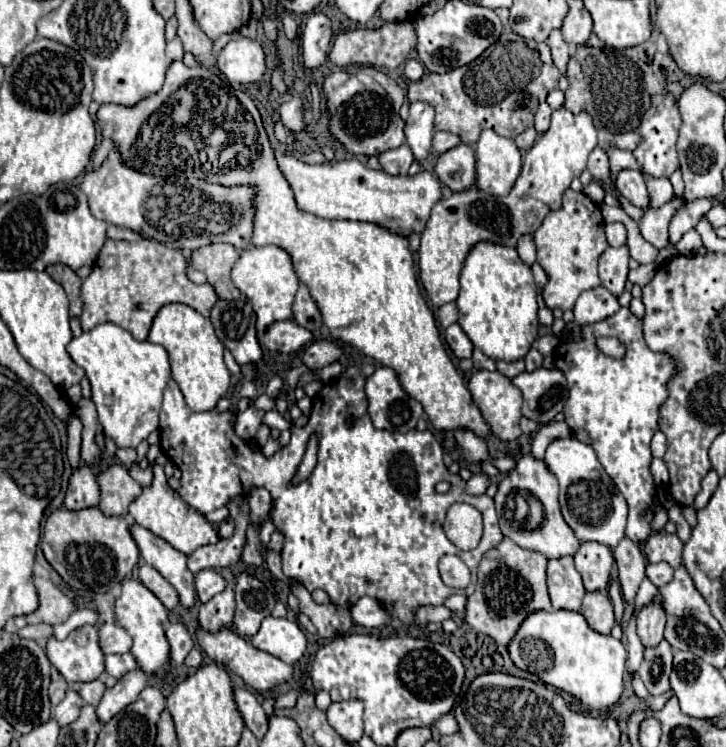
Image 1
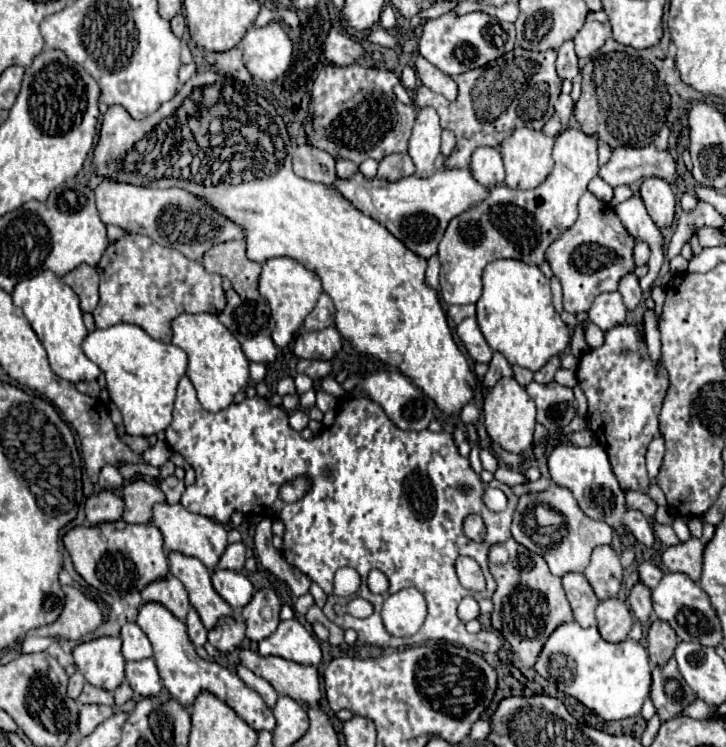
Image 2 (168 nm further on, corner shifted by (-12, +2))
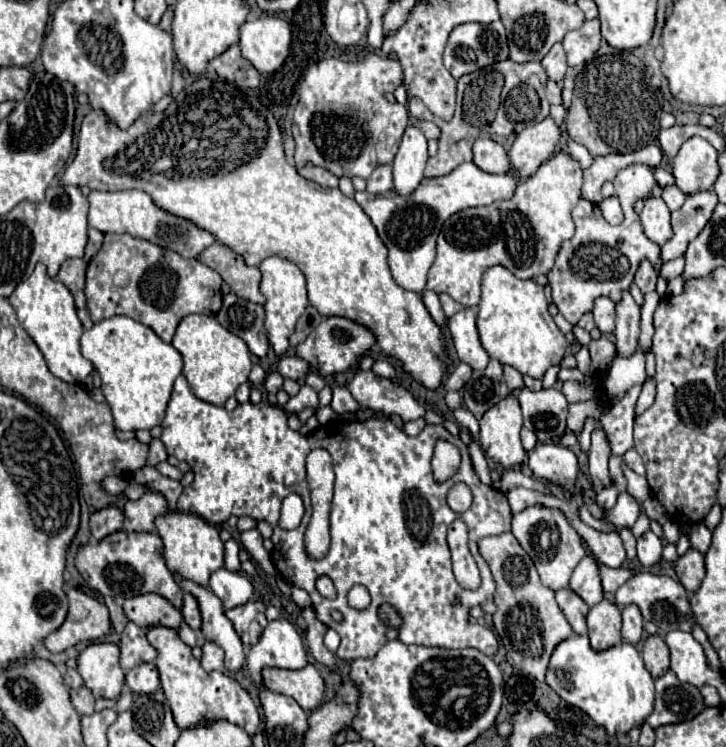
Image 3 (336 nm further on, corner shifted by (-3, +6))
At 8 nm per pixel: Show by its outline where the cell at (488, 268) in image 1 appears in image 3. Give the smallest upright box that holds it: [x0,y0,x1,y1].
[477,264,569,378]

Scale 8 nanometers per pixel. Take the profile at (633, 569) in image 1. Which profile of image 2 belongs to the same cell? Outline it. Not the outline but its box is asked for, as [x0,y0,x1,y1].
[628,582,652,624]

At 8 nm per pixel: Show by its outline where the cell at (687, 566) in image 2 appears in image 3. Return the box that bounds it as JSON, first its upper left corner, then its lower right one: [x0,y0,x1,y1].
[673,548,703,594]

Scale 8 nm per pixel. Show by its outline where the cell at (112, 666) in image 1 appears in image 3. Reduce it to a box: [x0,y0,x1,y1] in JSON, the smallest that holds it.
[125,664,159,694]

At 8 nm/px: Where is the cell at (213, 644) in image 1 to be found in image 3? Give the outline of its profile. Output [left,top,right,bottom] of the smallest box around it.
[261,664,325,712]

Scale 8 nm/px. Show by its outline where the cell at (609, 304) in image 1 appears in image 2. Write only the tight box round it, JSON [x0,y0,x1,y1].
[588,292,626,332]

